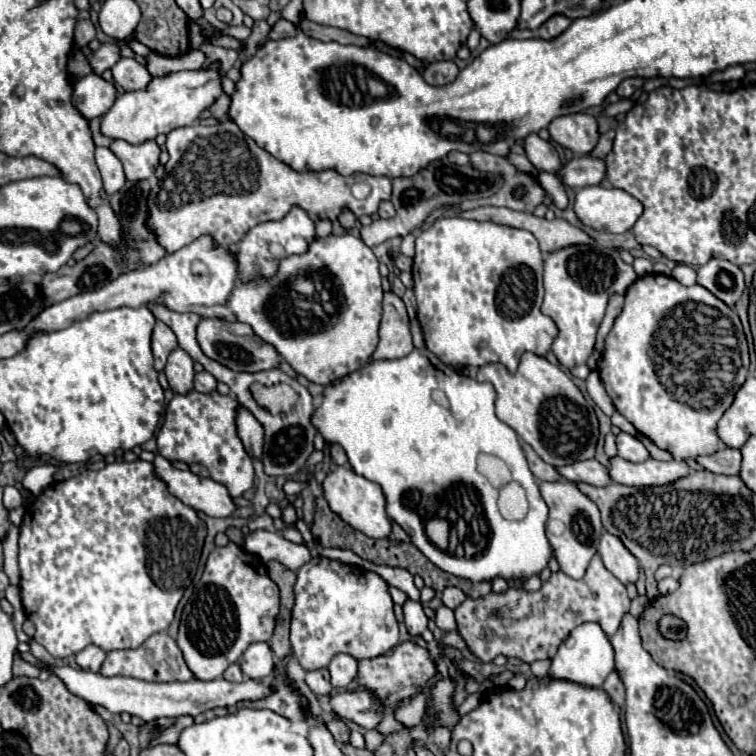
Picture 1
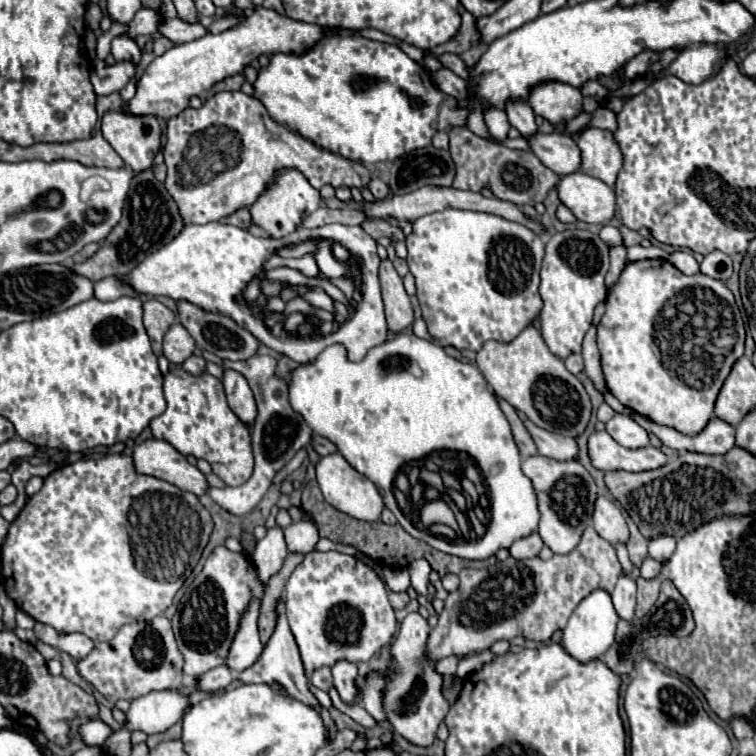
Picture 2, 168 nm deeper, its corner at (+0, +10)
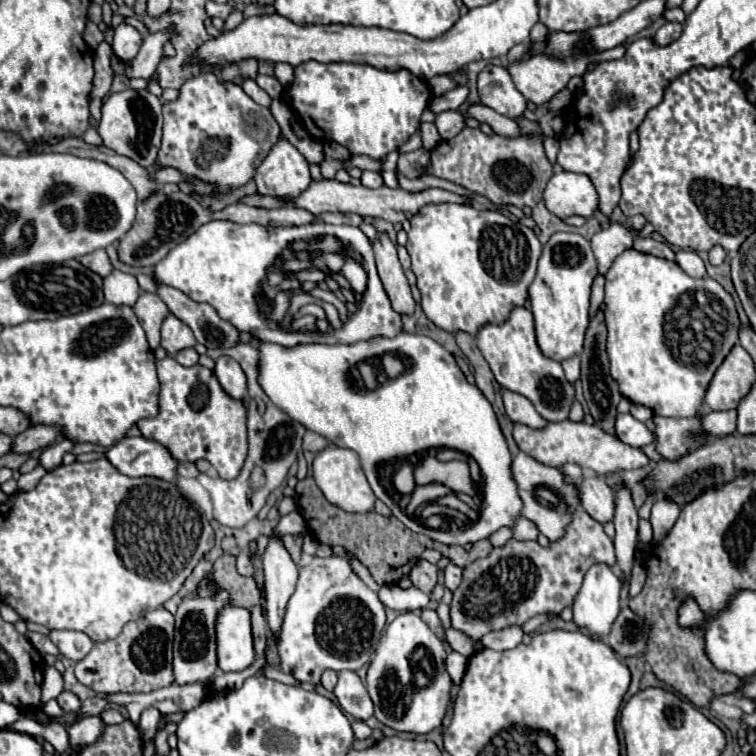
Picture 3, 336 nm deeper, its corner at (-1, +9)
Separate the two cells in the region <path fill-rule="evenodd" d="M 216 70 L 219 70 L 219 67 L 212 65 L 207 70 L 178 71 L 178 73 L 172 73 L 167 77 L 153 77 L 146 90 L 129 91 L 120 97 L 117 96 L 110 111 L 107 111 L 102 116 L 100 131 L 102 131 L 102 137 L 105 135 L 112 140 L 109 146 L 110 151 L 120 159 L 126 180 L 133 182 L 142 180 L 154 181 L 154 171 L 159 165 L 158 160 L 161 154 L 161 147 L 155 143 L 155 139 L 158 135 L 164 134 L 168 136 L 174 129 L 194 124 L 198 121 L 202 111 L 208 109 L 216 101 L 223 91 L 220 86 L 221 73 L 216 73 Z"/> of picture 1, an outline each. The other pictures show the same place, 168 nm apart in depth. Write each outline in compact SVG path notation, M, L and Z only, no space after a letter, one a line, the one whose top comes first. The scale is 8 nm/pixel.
M212 65L207 70L178 71L178 73L172 73L167 77L153 77L146 90L129 91L120 97L117 96L110 111L107 111L100 121L102 137L105 135L110 137L111 140L120 139L131 143L131 145L140 145L145 141L155 141L158 135L168 136L174 129L194 124L198 121L202 111L208 109L223 91L220 86L221 73L216 73L216 70L219 70L219 67Z
M120 139L112 140L110 151L120 159L126 180L154 181L156 168L159 165L160 151L155 141L145 141L140 145L131 145Z

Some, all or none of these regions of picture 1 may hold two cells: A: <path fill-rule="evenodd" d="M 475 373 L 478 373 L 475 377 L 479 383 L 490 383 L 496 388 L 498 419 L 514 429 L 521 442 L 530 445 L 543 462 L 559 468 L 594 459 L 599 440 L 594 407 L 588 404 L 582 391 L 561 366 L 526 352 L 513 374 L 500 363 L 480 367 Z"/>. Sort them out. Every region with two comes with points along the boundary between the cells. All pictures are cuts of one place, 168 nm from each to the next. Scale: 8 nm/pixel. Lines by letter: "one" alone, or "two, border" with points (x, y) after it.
A: one

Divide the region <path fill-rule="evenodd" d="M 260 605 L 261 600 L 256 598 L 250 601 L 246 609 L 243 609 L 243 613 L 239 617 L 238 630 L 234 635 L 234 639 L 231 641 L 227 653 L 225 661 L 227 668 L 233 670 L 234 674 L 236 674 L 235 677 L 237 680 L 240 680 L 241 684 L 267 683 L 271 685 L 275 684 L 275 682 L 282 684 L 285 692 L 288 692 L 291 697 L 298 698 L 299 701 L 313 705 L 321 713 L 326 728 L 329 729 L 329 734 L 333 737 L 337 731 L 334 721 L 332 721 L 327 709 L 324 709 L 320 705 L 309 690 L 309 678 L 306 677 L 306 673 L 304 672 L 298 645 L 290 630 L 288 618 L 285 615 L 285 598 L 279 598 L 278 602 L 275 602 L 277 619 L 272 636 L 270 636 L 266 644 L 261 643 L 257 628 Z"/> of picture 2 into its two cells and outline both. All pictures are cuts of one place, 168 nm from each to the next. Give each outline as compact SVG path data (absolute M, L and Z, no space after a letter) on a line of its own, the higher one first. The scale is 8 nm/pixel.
M252 599L239 617L238 630L231 641L225 664L234 674L254 665L264 650L257 628L261 600Z
M279 598L278 602L275 602L275 612L277 614L275 628L270 639L264 644L264 650L260 654L260 657L258 657L254 665L248 667L248 669L244 669L242 672L236 673L235 677L237 680L240 680L241 684L267 683L271 685L275 684L275 682L282 684L285 692L288 692L291 697L298 698L299 701L313 705L313 707L321 713L326 728L329 729L329 734L333 737L337 731L334 721L332 721L327 709L324 709L320 705L309 690L309 678L306 677L306 673L304 672L301 657L299 656L298 645L290 630L288 618L286 618L285 615L285 598Z

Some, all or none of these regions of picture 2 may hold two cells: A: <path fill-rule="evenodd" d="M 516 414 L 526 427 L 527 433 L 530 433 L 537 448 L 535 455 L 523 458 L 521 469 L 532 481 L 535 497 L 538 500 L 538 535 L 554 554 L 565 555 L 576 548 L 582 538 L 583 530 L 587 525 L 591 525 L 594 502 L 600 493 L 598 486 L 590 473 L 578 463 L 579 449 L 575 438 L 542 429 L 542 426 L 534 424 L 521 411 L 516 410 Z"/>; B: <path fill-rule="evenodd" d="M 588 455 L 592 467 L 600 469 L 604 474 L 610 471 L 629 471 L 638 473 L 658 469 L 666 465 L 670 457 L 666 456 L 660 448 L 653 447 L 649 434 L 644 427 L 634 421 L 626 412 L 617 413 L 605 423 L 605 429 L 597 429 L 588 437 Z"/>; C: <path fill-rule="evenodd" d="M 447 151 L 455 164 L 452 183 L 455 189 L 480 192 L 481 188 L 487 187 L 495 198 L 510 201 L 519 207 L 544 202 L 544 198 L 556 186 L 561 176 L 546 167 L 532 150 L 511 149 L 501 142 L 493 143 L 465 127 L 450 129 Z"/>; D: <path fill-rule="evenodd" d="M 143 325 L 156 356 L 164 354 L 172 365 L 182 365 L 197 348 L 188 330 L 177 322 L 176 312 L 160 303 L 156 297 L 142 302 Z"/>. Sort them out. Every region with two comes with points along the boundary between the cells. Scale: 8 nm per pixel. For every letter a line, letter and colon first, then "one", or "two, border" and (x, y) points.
A: two, border (537, 451), (539, 454), (558, 460), (576, 460)
B: two, border (603, 429), (623, 446), (638, 448), (650, 445)
C: one
D: two, border (177, 322), (174, 322), (162, 337), (163, 353)

